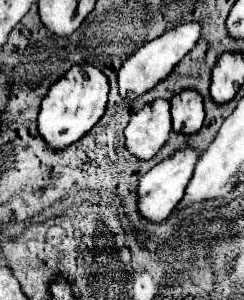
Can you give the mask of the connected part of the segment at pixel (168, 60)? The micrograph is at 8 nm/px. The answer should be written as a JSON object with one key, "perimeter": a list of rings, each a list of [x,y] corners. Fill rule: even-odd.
{"perimeter":[[[197,21],[175,27],[173,31],[145,43],[143,47],[139,47],[117,71],[117,83],[119,83],[119,95],[127,101],[133,101],[135,97],[151,91],[159,81],[167,79],[167,75],[173,71],[173,67],[193,49],[193,45],[197,43],[201,35],[201,25]]]}

